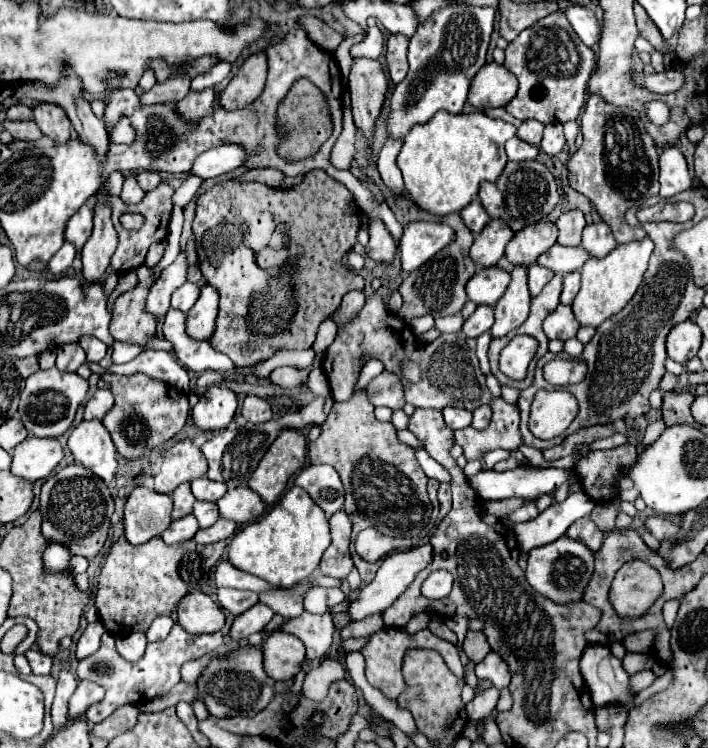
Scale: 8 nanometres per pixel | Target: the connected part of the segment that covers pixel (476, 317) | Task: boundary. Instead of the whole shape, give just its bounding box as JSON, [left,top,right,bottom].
[461,306,493,338]

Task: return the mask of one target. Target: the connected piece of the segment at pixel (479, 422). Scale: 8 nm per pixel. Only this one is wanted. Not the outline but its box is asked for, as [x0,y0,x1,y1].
[473,406,491,428]

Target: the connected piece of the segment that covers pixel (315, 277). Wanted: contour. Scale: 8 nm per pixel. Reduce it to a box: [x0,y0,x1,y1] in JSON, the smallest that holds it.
[193,169,363,366]

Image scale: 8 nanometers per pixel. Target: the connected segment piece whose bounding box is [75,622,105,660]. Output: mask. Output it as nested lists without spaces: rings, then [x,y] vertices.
[[[101,622],[89,624],[89,626],[85,628],[83,636],[81,636],[79,642],[77,642],[77,652],[75,652],[77,660],[83,660],[87,654],[93,654],[93,652],[99,648],[99,638],[101,638],[103,632],[105,632],[105,628],[103,628]]]

